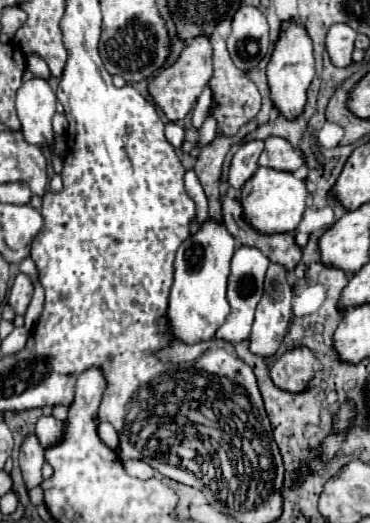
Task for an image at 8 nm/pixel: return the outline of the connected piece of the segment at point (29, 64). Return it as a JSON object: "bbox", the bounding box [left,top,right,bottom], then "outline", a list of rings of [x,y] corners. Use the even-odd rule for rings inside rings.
{"bbox":[26,55,50,79],"outline":[[[26,55],[26,69],[32,71],[36,77],[44,77],[44,79],[48,79],[50,75],[46,61],[40,55]]]}

